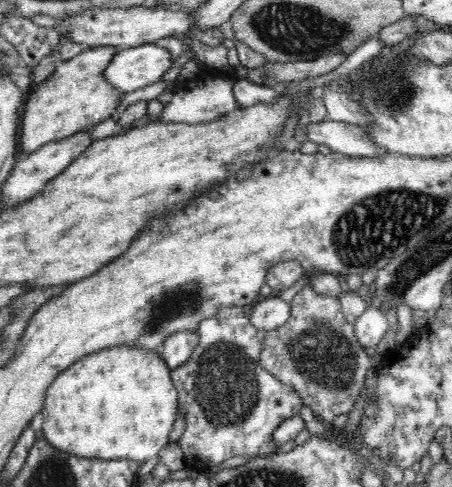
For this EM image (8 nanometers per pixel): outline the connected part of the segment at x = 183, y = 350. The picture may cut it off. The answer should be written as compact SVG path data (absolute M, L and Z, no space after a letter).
M175 332L163 342L163 346L159 349L160 355L171 371L176 370L192 356L198 343L197 332Z

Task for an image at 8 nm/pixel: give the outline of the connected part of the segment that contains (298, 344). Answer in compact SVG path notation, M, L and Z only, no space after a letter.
M310 283L303 287L291 300L290 318L277 330L267 331L264 350L260 354L260 365L270 371L282 383L292 385L303 404L310 407L325 424L331 425L336 416L354 410L365 385L365 376L374 359L368 356L355 335L354 325L350 324L341 311L341 302L333 296L322 296L312 290Z

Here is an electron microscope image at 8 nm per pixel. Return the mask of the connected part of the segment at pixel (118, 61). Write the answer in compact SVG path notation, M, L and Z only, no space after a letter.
M162 43L119 48L103 77L120 92L134 92L158 82L172 63L171 52Z

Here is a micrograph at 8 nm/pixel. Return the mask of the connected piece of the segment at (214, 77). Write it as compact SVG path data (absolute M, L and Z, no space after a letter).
M204 68L190 82L184 82L173 91L170 102L164 106L159 122L165 124L185 123L185 124L207 124L208 122L221 120L234 112L236 108L241 108L234 95L234 84L237 78L232 74L222 74L220 71Z

